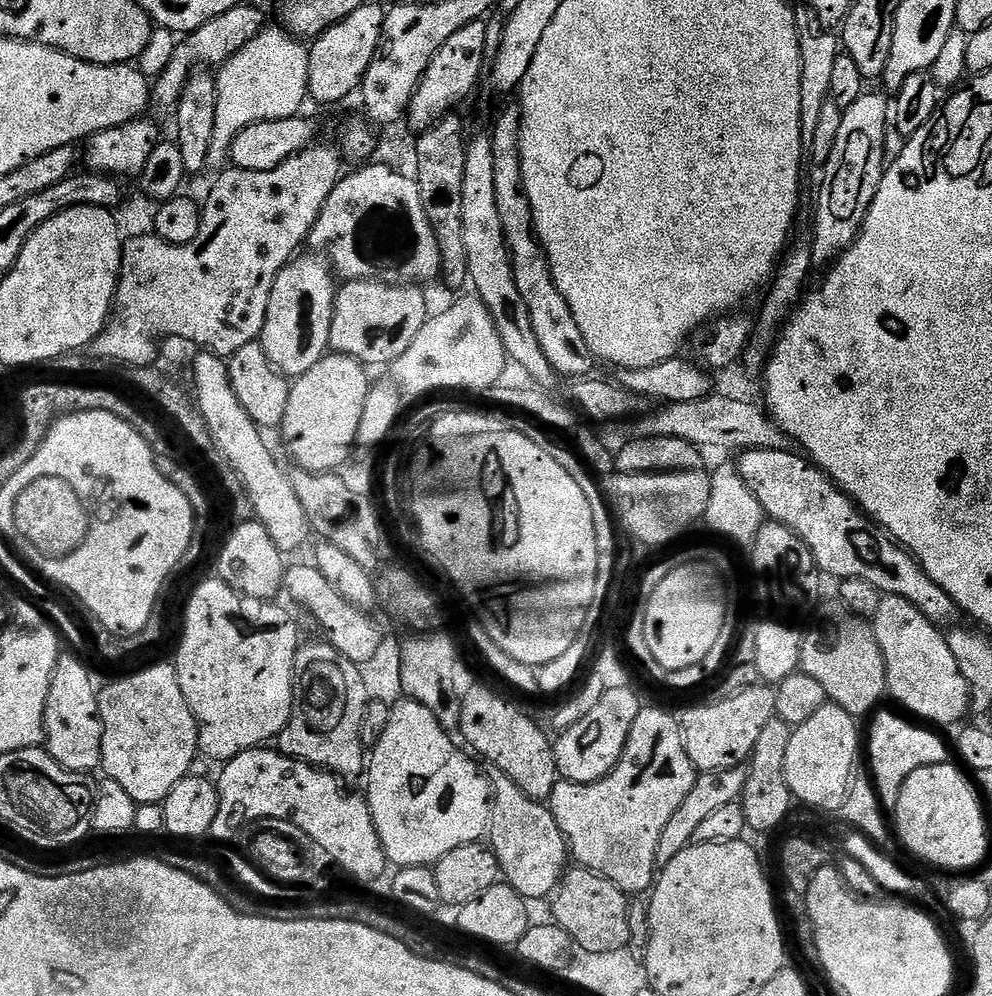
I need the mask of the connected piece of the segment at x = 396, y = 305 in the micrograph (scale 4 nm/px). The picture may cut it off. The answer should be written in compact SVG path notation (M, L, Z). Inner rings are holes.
M376 278L350 280L339 285L328 343L333 353L359 360L365 366L390 366L395 360L402 358L402 354L406 354L410 342L418 338L418 330L422 330L422 326L429 320L428 300L420 289L423 287L416 284L389 284L372 279Z

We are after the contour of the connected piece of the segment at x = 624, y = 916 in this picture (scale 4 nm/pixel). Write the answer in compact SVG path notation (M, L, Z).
M572 866L564 873L564 878L560 882L560 887L556 889L551 897L552 904L551 919L559 924L566 934L570 934L573 945L581 953L593 952L594 954L606 954L610 950L622 950L627 948L630 942L630 918L628 917L629 897L614 882L610 882L606 877L598 872L591 872L589 868Z

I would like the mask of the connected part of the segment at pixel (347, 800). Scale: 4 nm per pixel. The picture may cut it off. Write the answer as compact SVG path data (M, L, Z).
M272 746L246 750L221 768L220 809L212 823L213 837L224 836L247 820L289 820L317 849L328 848L345 867L369 883L389 871L388 855L378 838L367 799L361 793L347 792L333 773L284 756Z

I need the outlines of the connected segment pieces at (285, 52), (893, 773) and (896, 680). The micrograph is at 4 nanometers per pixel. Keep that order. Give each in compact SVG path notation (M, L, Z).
M265 27L242 46L238 54L219 65L220 74L215 77L217 113L207 162L209 169L219 169L229 159L234 138L243 128L263 120L284 120L287 116L295 116L301 111L300 103L309 99L308 48L290 37L283 27Z
M877 711L871 717L872 729L866 732L866 752L868 748L869 760L867 763L870 765L870 775L876 786L876 794L880 798L880 807L885 810L894 810L898 806L898 798L902 794L902 786L906 778L910 778L914 770L949 763L950 748L949 745L948 748L944 745L943 738L936 733L939 731L928 726L921 726L911 719L903 720L892 712L879 712Z
M884 596L874 617L874 631L884 655L889 697L909 708L913 717L921 716L916 718L932 726L959 725L959 720L969 715L966 678L962 678L954 654L950 654L947 635L937 625L910 606L906 598Z

